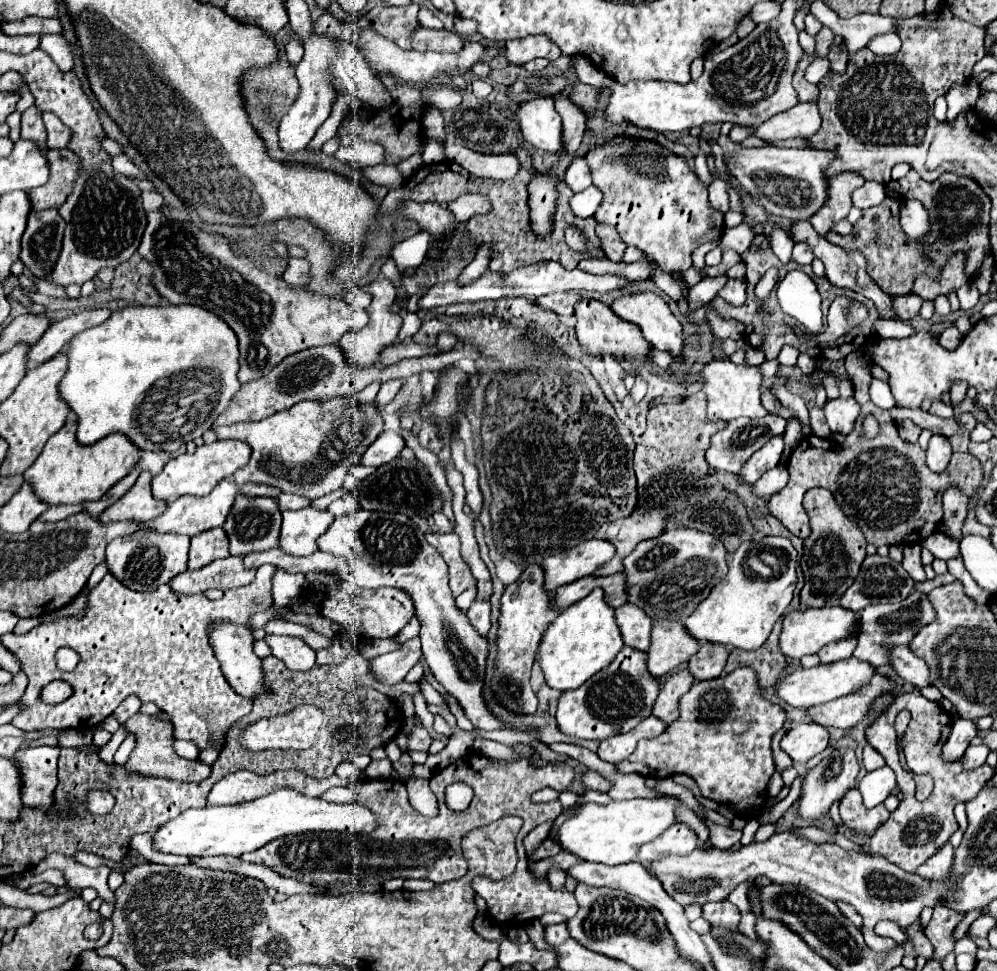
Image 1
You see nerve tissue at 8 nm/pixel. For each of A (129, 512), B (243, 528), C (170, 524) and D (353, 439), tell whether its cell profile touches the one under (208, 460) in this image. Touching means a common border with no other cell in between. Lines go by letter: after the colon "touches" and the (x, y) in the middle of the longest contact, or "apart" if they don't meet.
A: touches (153, 493)
B: apart
C: touches (201, 495)
D: touches (249, 447)

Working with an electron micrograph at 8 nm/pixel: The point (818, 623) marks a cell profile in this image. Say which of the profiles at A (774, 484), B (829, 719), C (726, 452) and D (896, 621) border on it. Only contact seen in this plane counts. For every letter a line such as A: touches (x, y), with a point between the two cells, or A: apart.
A: apart
B: apart
C: apart
D: touches (859, 623)

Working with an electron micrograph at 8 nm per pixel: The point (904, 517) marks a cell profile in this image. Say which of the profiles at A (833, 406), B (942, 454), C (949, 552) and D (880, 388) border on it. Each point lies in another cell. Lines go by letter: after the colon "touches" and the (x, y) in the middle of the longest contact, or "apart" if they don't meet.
A: touches (858, 404)
B: touches (927, 464)
C: touches (927, 537)
D: touches (874, 401)

